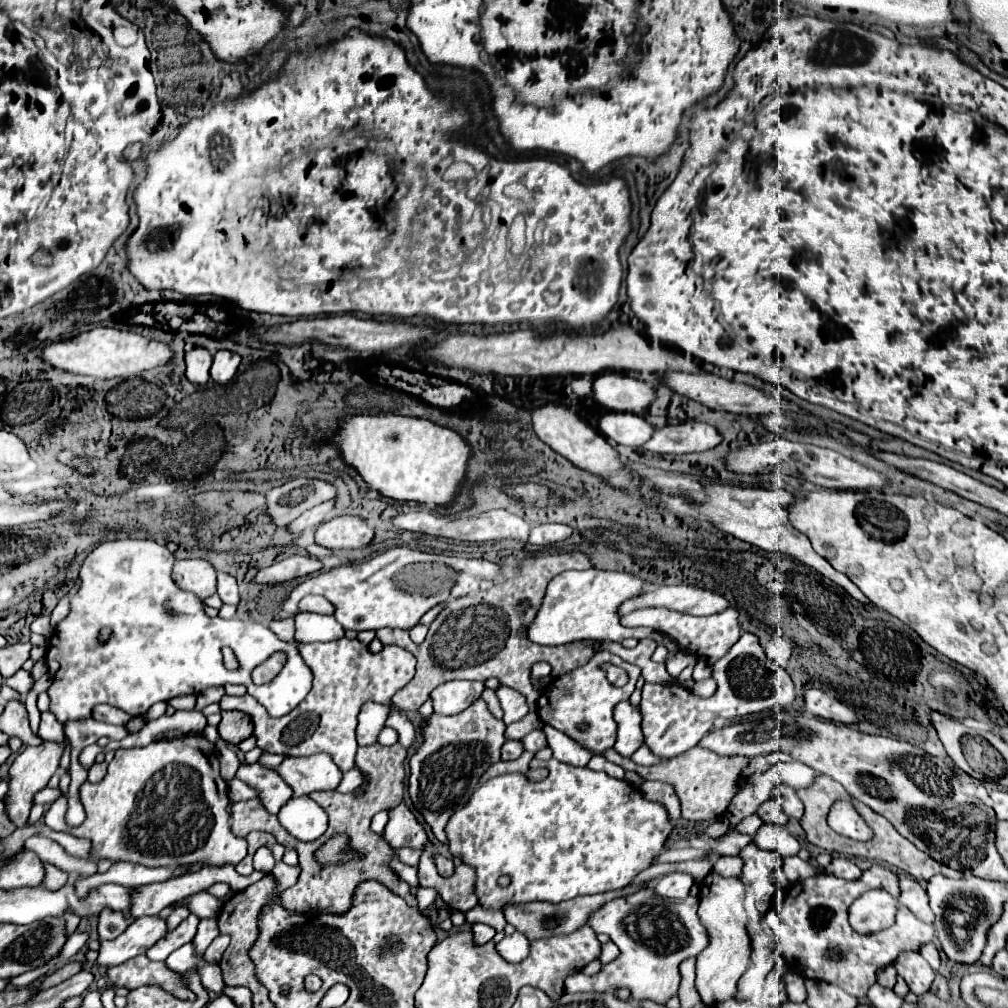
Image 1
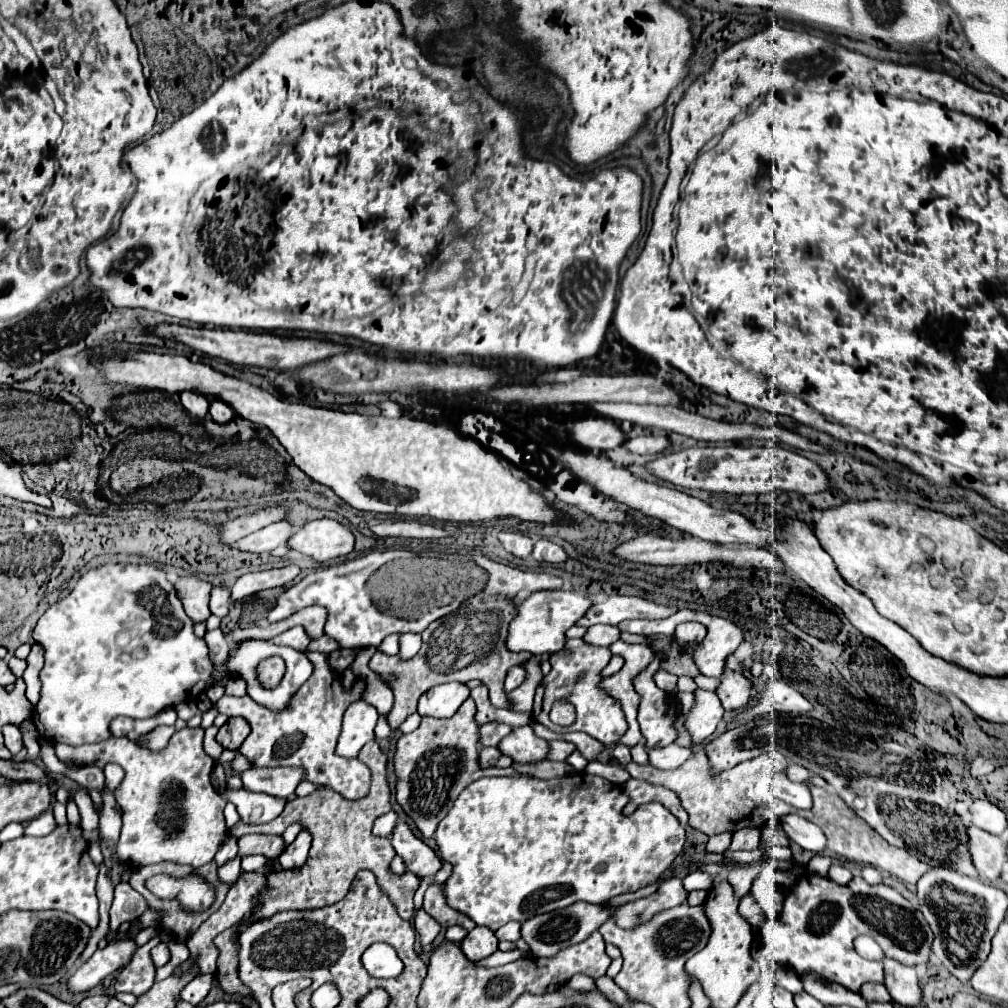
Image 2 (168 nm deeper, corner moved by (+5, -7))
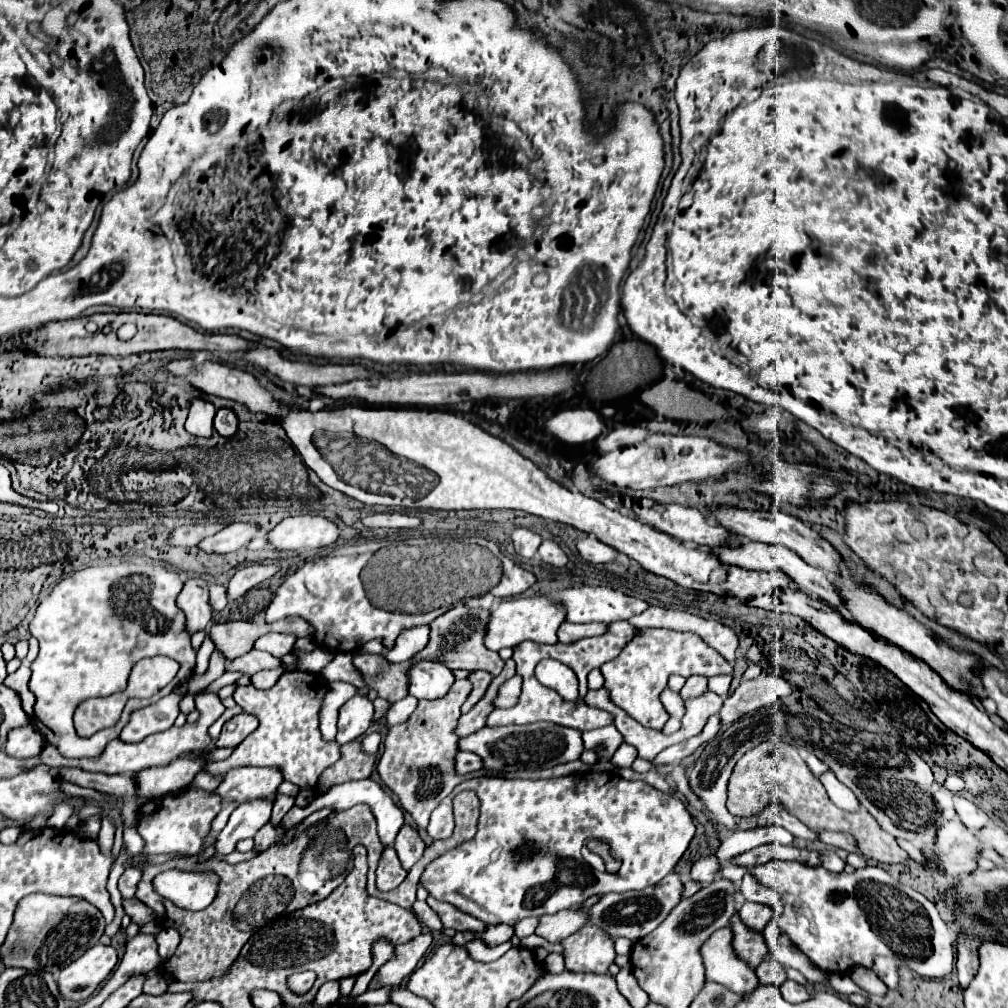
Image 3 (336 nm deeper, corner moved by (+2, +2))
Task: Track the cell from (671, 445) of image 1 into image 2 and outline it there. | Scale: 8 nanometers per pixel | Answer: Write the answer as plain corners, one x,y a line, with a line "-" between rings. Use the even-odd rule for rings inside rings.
642,435
642,437
634,437
628,439
624,443
624,447
630,453
638,453
638,455
652,455
652,453
660,453
670,445
670,441
662,435

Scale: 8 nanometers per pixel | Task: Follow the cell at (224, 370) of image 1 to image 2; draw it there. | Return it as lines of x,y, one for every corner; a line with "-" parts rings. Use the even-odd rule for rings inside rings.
212,399
210,401
210,417
212,417
212,421
224,425
224,423
230,423
236,417
236,413
230,407
226,407
226,403

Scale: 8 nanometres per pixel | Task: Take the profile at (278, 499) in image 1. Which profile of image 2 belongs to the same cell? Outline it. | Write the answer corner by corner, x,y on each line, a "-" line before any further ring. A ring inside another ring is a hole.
266,507
266,509
260,509
250,515
240,515
232,521
226,521
220,525
218,539
224,541
226,545
230,545
232,541
238,541
270,523
282,521
284,517
286,517
286,507

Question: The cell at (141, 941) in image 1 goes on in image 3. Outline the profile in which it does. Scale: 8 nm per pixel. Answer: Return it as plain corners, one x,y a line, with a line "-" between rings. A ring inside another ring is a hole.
97,944
87,950
79,960
71,962
59,974
59,990
65,1000
87,1000
97,986
109,976
117,962
117,952
113,946

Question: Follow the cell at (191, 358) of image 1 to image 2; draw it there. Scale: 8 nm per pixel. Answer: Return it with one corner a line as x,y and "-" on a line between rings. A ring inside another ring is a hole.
184,391
184,393
180,393
180,401
182,401
184,409
186,409
194,419
198,419
200,423
208,419
210,401
208,401
204,395
198,395
198,393
194,393
194,391

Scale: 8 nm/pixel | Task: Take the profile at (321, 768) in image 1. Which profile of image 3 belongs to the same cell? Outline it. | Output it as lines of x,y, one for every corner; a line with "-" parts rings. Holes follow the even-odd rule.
241,766
227,772
221,786
215,790
223,802
245,802
251,798
273,796
283,782
283,772
279,768
255,768

